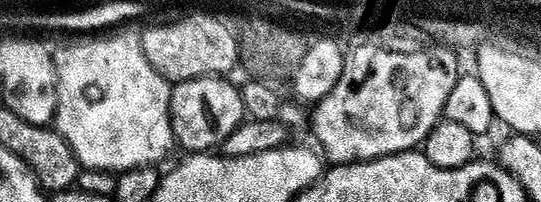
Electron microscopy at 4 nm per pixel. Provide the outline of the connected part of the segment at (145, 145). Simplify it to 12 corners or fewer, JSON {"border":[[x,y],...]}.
{"border":[[140,33],[55,56],[83,168],[155,166],[171,89]]}

